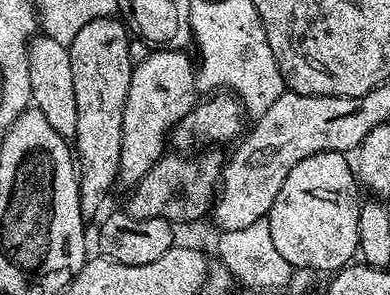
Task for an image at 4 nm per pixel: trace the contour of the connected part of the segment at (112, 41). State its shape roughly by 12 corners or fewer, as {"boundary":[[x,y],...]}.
{"boundary":[[121,18],[69,45],[80,209],[99,218],[118,183],[134,72]]}

